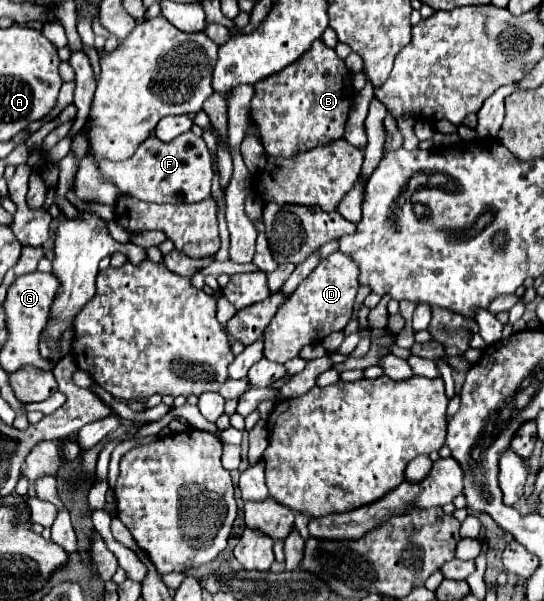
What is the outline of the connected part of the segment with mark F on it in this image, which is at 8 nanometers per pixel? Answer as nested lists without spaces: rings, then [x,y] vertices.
[[[186,131],[178,135],[174,141],[164,143],[158,137],[148,137],[130,161],[122,161],[118,165],[102,165],[114,183],[124,195],[132,195],[146,203],[198,203],[210,197],[210,153],[202,137]]]

